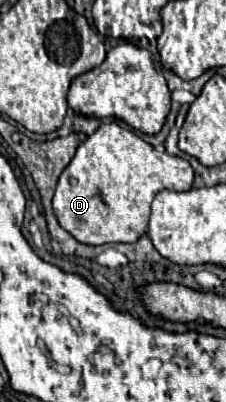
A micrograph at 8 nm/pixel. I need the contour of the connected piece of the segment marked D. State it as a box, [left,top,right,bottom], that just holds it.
[53,122,193,244]

